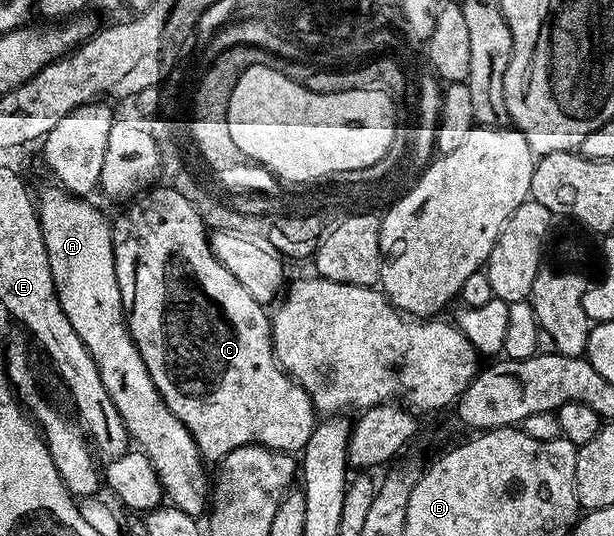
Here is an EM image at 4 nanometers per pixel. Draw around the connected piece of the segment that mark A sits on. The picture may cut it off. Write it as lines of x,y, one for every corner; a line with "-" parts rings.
61,187
46,189
36,201
38,222
46,240
48,251
48,267
52,267
52,279
56,287
56,295
60,299
60,307
64,307
64,315
68,315
68,323
72,323
76,335
88,347
96,367
100,371
100,379
104,379
104,387
108,387
108,395
112,395
112,403
120,411
120,419
128,427
131,438
136,442
137,448
145,453
147,459
154,465
155,471
162,484
169,504
175,505
180,511
188,515
201,518
208,509
208,494
212,485
206,481
204,458
198,452
192,435
168,411
160,391
152,383
148,371
144,369
144,359
140,351
134,346
130,338
130,329
123,320
122,300
120,299
120,283
116,283
116,267
114,266
114,230
111,218
106,218
94,205
89,205
89,200
78,195
71,195

